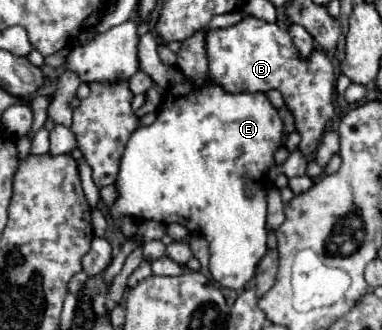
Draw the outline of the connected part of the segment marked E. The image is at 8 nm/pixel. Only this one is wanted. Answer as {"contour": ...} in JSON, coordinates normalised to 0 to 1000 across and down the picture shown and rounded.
{"contour":[[[500,242],[458,255],[448,261],[411,364],[395,382],[364,382],[343,406],[301,545],[306,600],[280,624],[280,642],[301,673],[332,655],[353,673],[406,667],[432,685],[453,673],[479,679],[500,709],[516,703],[542,721],[558,848],[605,879],[641,873],[668,830],[673,794],[699,764],[699,515],[720,497],[715,461],[746,418],[741,370],[694,285],[599,285],[552,248],[531,267],[516,267]]]}

